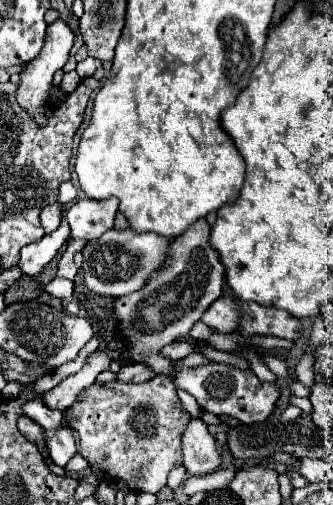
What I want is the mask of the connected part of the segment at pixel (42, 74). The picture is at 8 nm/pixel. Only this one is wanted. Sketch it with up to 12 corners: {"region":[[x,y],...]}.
{"region":[[48,26],[46,44],[20,72],[16,102],[40,128],[52,76],[68,62],[72,30]]}

